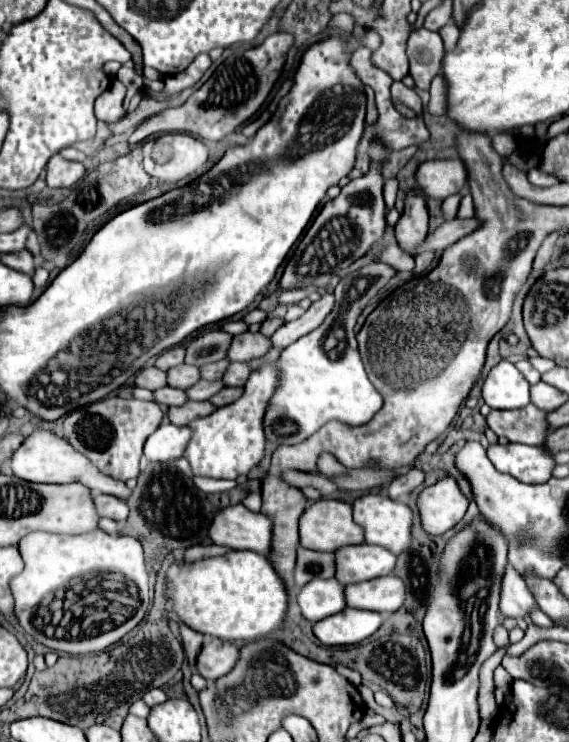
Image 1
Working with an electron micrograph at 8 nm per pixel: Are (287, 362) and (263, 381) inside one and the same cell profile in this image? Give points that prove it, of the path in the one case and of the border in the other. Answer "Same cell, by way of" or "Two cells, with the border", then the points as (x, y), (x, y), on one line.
Two cells, with the border (267, 442), (262, 421), (266, 407), (272, 395), (274, 395), (276, 387), (279, 385), (275, 362)

